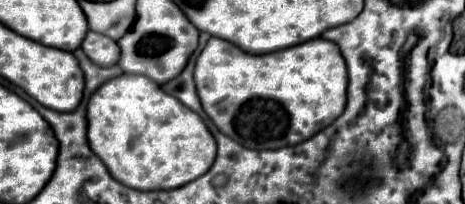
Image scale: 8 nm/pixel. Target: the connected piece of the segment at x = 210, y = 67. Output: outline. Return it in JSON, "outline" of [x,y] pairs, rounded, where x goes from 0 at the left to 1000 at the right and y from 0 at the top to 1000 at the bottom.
{"outline":[[[458,181],[424,289],[419,407],[432,515],[471,642],[523,721],[596,730],[660,691],[742,544],[751,368],[729,230],[703,191],[540,270]]]}

